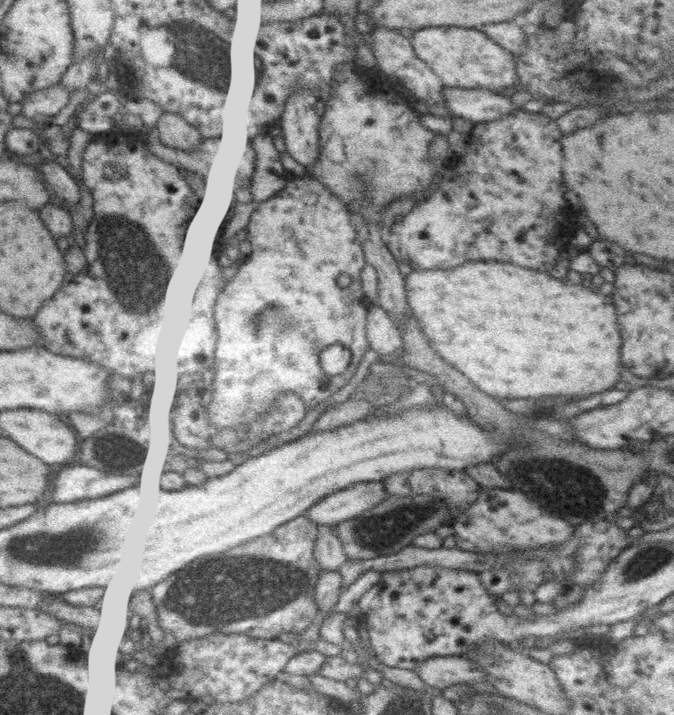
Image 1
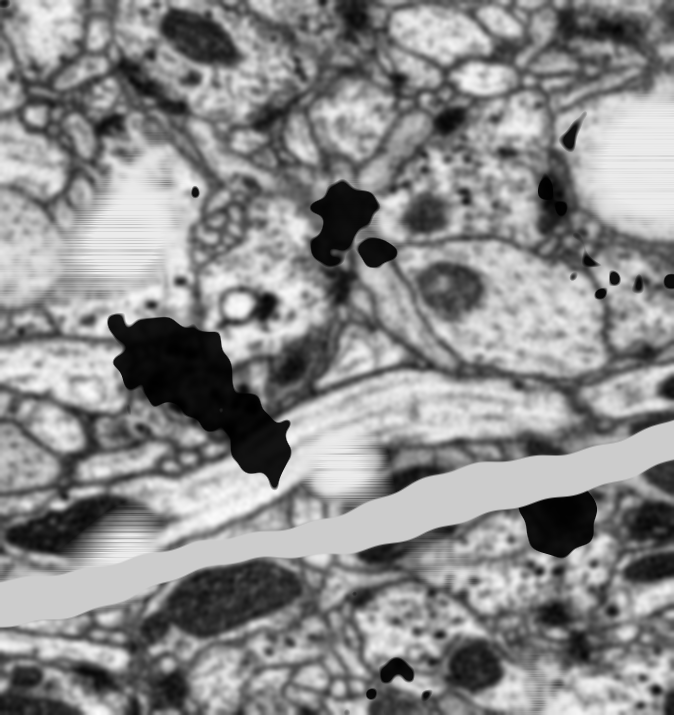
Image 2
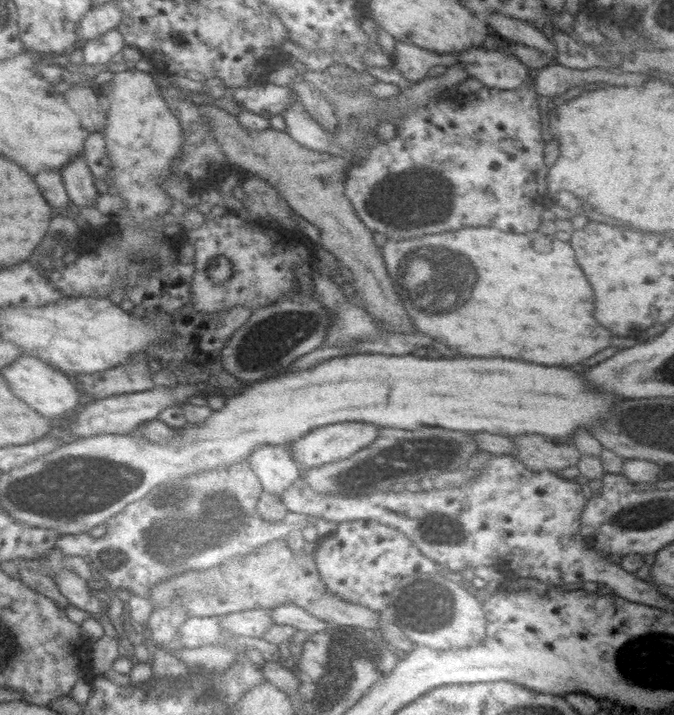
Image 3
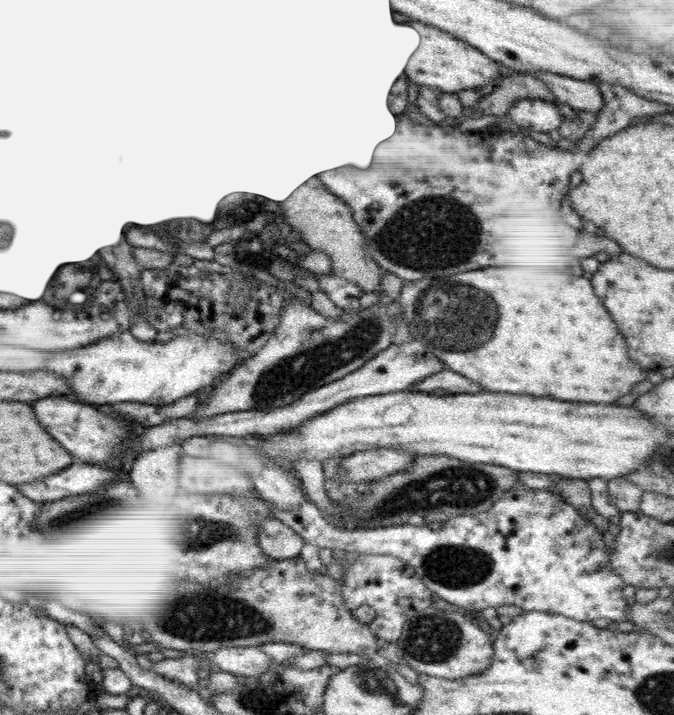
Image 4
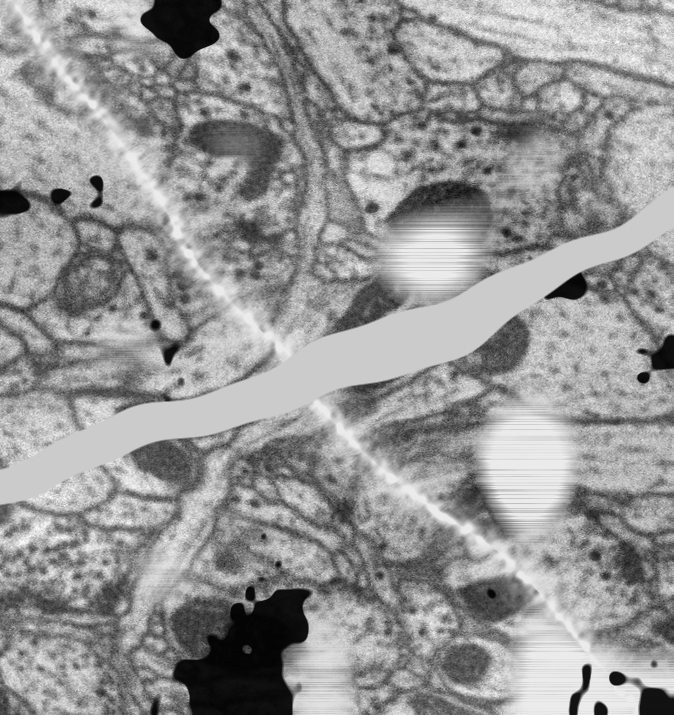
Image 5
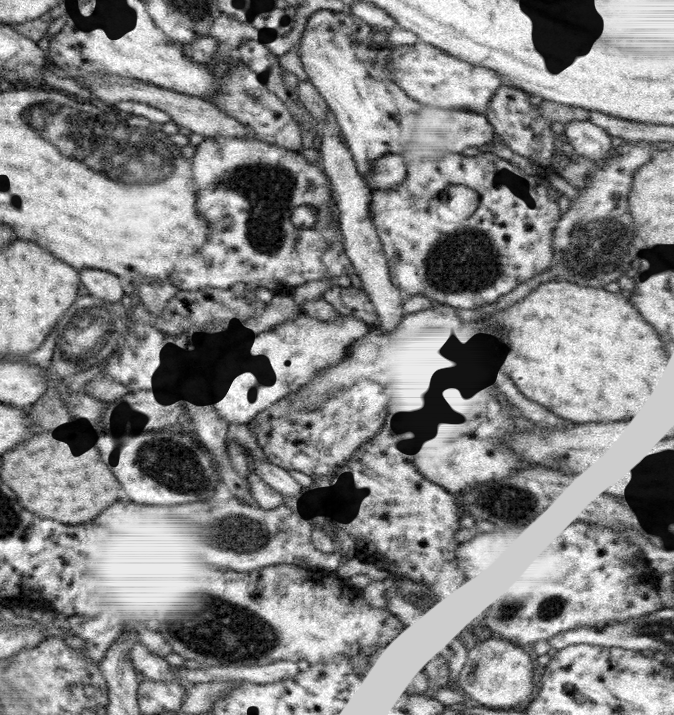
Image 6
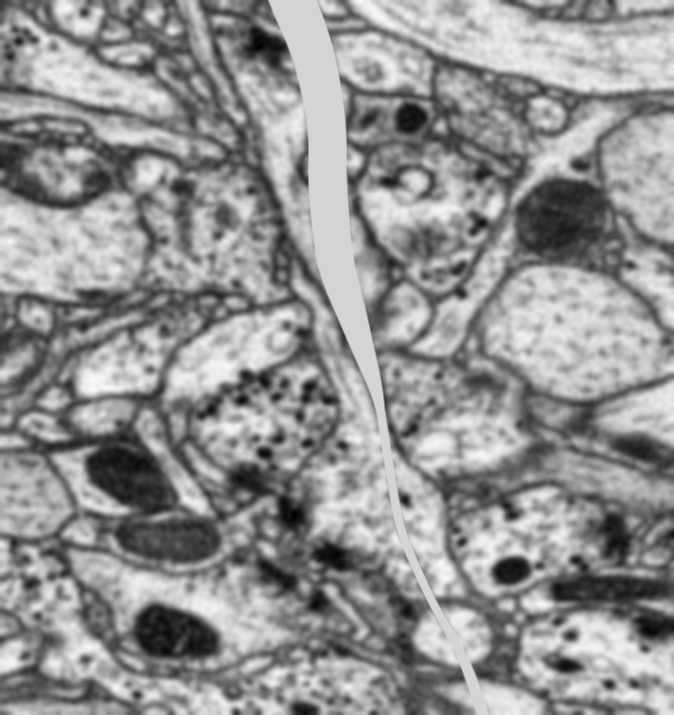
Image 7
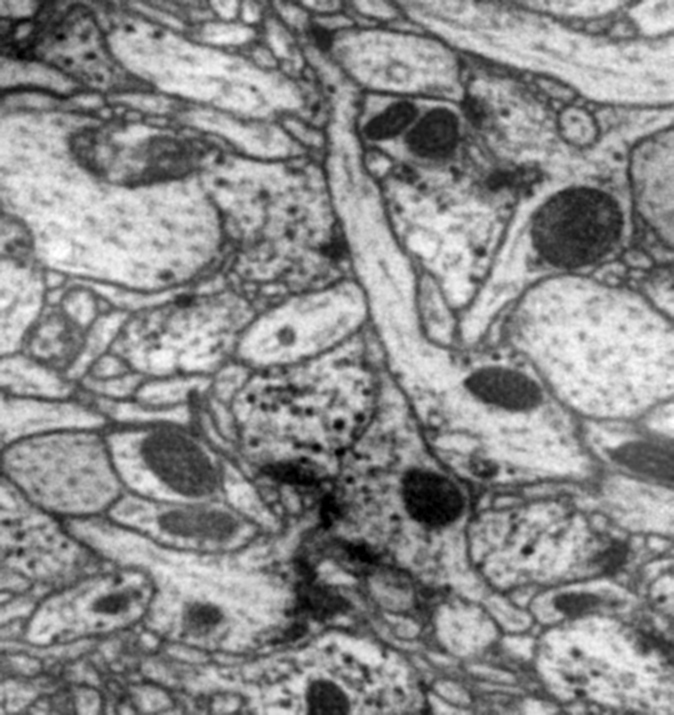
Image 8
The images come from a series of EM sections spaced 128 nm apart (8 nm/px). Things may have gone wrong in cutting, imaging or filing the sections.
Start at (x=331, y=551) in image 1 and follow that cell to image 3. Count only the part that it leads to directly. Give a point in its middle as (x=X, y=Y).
(x=273, y=466)

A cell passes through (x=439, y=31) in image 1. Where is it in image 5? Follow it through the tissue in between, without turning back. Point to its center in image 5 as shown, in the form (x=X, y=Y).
(x=441, y=55)

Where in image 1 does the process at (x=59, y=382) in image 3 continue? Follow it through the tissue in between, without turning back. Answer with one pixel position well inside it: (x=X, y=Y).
(x=45, y=436)

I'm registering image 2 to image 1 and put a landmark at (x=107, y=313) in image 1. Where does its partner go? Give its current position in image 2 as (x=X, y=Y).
(x=112, y=297)

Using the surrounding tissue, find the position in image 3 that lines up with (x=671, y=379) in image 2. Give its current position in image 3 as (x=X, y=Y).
(x=647, y=365)

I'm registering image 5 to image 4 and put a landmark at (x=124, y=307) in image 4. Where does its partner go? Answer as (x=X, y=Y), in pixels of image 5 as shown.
(x=145, y=298)

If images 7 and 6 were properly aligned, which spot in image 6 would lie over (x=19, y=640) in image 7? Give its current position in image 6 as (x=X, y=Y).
(x=53, y=617)

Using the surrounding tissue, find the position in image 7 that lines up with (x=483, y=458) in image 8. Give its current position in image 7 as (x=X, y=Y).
(x=463, y=456)

